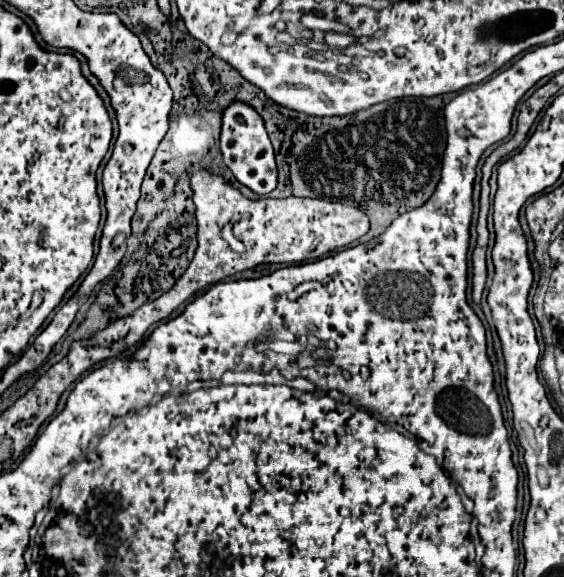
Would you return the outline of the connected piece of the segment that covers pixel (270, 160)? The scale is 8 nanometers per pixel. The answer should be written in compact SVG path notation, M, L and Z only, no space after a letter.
M232 103L230 109L226 109L222 117L222 135L220 135L220 147L224 155L224 163L234 173L234 177L252 189L254 193L266 197L272 193L278 185L278 169L274 161L274 149L268 139L268 133L264 129L262 117L244 103Z

